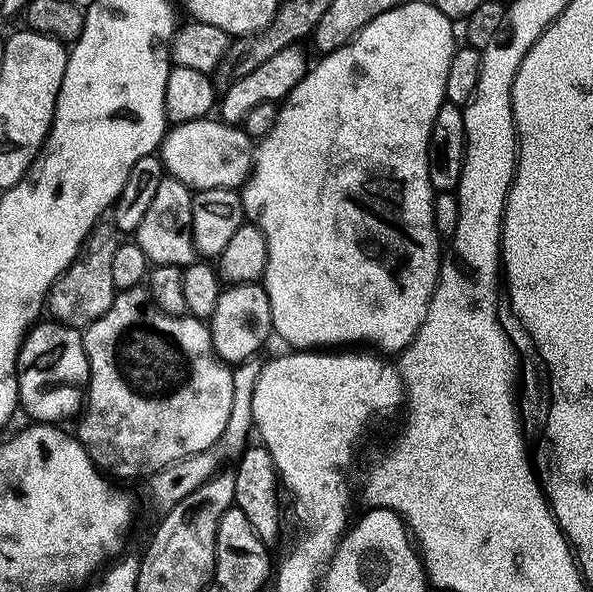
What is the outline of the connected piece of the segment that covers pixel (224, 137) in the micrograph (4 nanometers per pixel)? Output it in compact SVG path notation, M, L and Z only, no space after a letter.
M216 118L196 119L174 126L161 145L159 159L165 162L170 176L200 193L211 189L235 191L244 188L253 174L255 140L245 129L226 126Z

